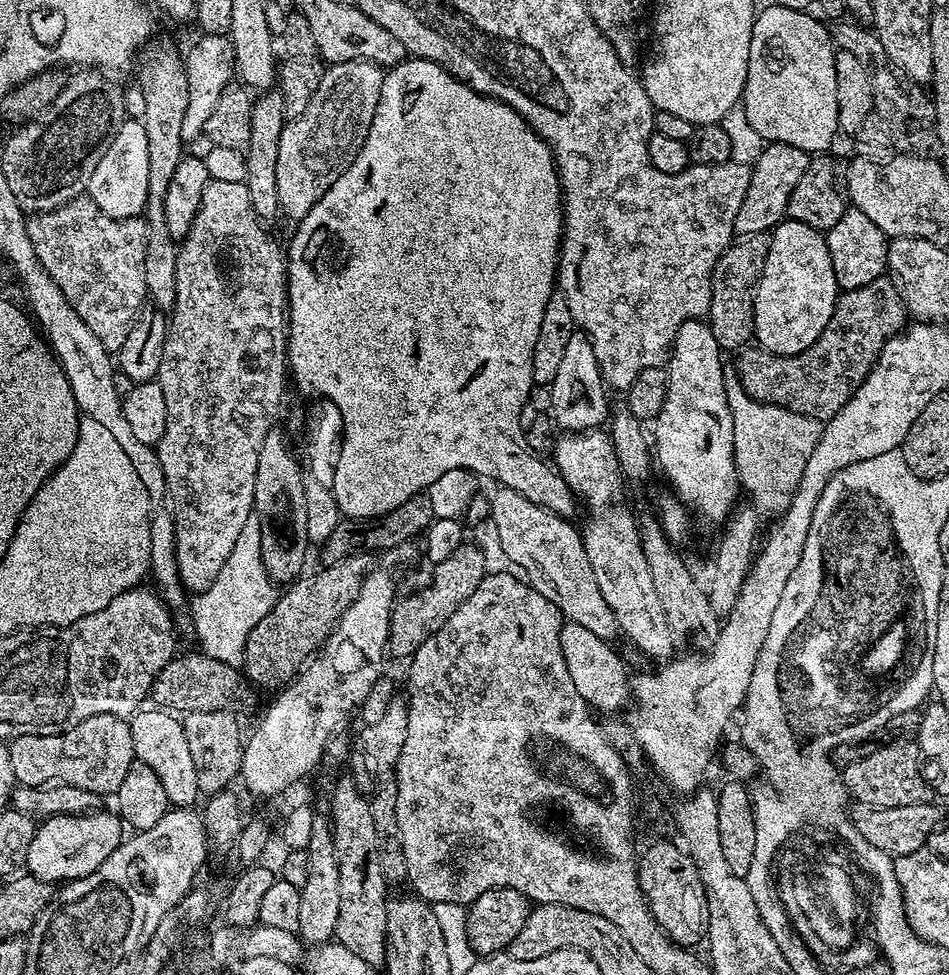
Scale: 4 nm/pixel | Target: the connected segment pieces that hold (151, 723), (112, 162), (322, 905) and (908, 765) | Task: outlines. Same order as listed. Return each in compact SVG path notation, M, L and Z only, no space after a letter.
M141 710L131 717L132 741L136 751L136 760L150 766L154 774L162 781L166 789L169 805L186 808L195 805L202 793L198 786L198 770L194 770L194 758L190 754L190 742L186 742L186 730L183 723L167 710Z
M128 118L110 142L106 154L102 154L102 162L94 166L94 174L90 174L86 192L110 218L130 220L139 217L145 211L148 185L149 151L146 130L139 119Z
M314 815L314 830L310 830L308 875L306 886L299 888L298 935L305 945L317 946L331 941L338 926L338 854L334 850L334 834L327 815Z
M915 742L900 743L904 744L885 743L873 755L843 769L844 784L853 801L868 804L872 808L929 803L930 789L924 780L920 748Z

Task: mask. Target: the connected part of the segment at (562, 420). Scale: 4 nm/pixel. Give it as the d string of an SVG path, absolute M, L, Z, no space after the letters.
M582 331L570 334L570 342L566 346L560 363L558 374L550 385L552 392L552 408L550 415L565 433L588 432L591 428L600 428L609 419L609 389L602 378L602 370L598 366L598 358L594 358L592 339Z

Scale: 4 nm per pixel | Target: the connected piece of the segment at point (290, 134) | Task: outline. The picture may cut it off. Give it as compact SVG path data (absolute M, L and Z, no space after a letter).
M351 60L341 64L333 64L325 67L324 77L314 90L314 98L310 98L310 106L302 110L298 118L287 121L278 144L278 202L280 212L288 215L292 222L298 222L314 210L314 202L338 182L338 178L349 166L351 166L360 148L366 142L370 134L370 122L374 122L374 110L378 110L378 98L382 94L382 82L384 81L385 69L371 64L365 60Z

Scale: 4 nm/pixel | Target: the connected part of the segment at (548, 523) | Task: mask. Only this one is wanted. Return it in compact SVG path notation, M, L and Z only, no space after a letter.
M500 486L497 489L492 496L490 524L498 534L498 542L502 546L504 556L512 559L518 567L524 568L523 575L528 583L560 607L561 617L567 618L571 623L586 626L586 630L590 630L590 634L598 634L598 638L609 642L615 641L615 636L621 635L620 627L614 618L614 610L606 606L606 598L602 598L602 590L598 590L598 578L594 578L594 570L586 558L583 535L571 524L573 521L530 502L530 498L512 488Z

